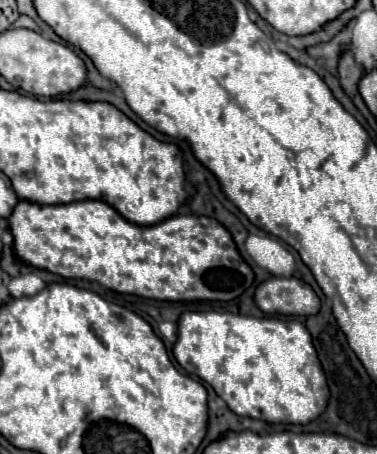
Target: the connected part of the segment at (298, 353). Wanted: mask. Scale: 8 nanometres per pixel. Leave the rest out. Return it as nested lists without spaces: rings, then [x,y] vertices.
[[[184,312],[178,318],[178,340],[172,354],[188,374],[196,374],[200,380],[208,382],[238,416],[250,416],[272,424],[308,424],[318,418],[328,404],[330,392],[312,346],[312,336],[298,320],[254,318],[232,312]]]

